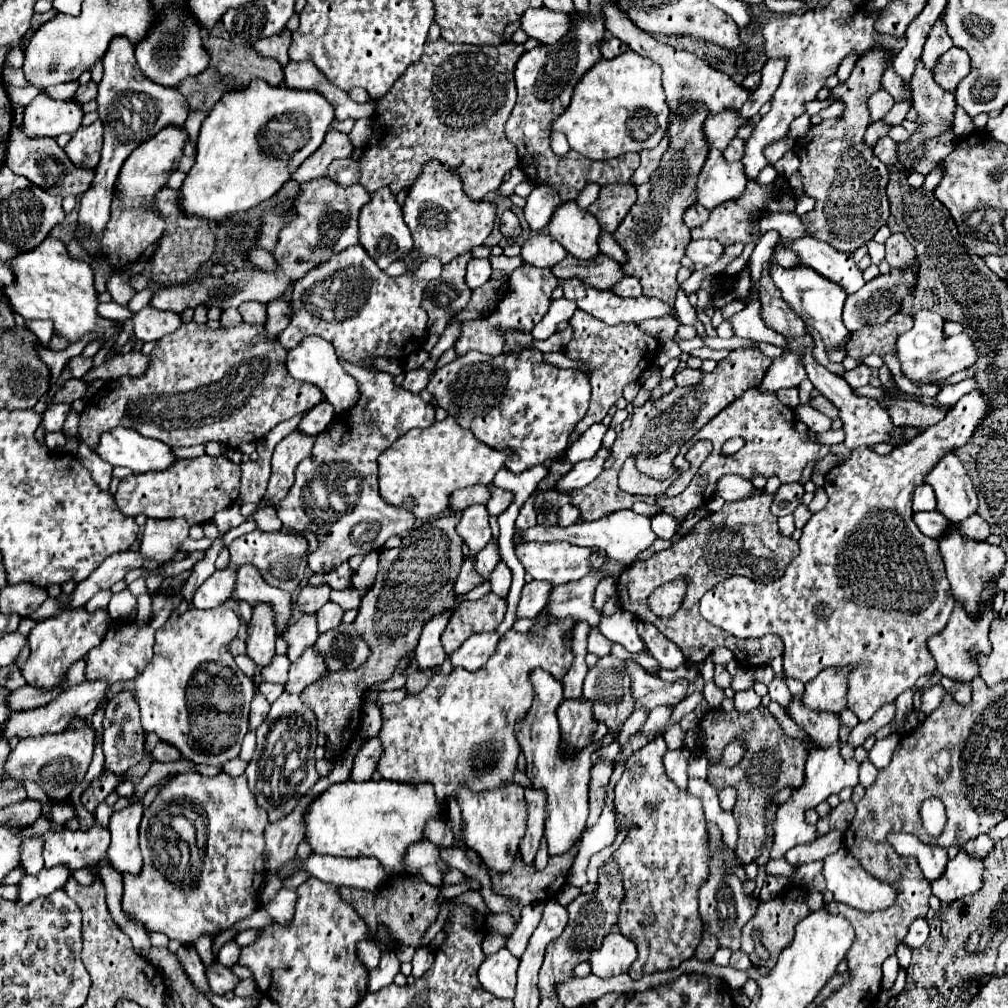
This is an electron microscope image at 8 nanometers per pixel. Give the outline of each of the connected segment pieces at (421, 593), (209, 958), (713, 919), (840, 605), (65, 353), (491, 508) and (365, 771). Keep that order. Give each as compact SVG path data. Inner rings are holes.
M461 513L431 519L403 535L401 547L383 549L379 553L379 573L371 589L361 599L359 615L355 619L357 633L361 633L361 639L371 649L369 661L365 661L361 669L327 671L321 681L303 689L301 701L315 713L317 729L327 737L325 761L335 761L357 737L363 697L369 685L387 681L399 659L407 651L415 649L423 625L433 615L455 605L453 583L463 563L463 539L455 531L459 517Z
M199 935L195 941L193 941L193 947L197 949L199 957L203 959L205 965L211 965L215 961L213 953L211 953L211 937L209 935Z
M713 823L707 825L707 831L709 831L709 843L711 843L711 875L699 889L699 915L701 915L705 931L711 933L713 937L717 937L719 947L729 947L731 951L737 951L741 945L741 929L753 917L757 903L753 899L749 899L749 895L743 891L741 881L735 875L723 871L721 861L713 859L717 845L721 843L721 839L719 839L721 833Z
M971 391L961 397L951 411L947 411L943 421L925 429L925 433L907 445L895 447L885 457L877 455L871 447L853 449L845 463L833 467L825 475L825 493L829 495L829 503L803 527L803 535L799 539L801 551L789 563L785 577L773 583L753 583L749 577L729 577L701 597L701 615L709 623L741 639L777 633L785 641L785 675L803 683L811 681L825 667L851 665L847 705L860 722L873 717L873 713L885 703L893 703L895 697L911 689L919 677L935 671L935 661L933 655L929 655L927 639L947 625L955 605L949 581L945 577L943 559L939 555L939 543L925 537L913 523L911 495L915 487L923 483L923 475L929 473L947 451L967 443L987 409L987 401L981 393Z
M87 335L85 339L77 341L75 345L69 345L69 347L67 347L67 349L63 349L63 351L51 351L51 349L41 347L41 345L37 345L37 343L35 343L35 349L37 349L39 357L47 361L45 365L49 367L49 373L51 373L51 379L49 379L49 389L53 389L53 385L55 385L55 381L59 379L59 375L61 375L61 371L63 371L63 367L65 367L65 363L67 363L71 357L81 355L81 351L85 349L87 341L93 341L93 339L95 339L93 335Z
M489 485L489 493L491 493L491 497L489 497L489 501L487 501L487 511L489 511L489 515L499 515L499 513L503 513L507 507L509 507L509 503L511 503L511 493L509 491L505 491L505 489L499 489L499 487L495 487L495 485Z
M377 737L367 739L361 745L361 749L359 749L359 753L357 753L355 761L353 761L351 779L353 781L369 781L373 771L375 771L375 767L377 767L379 755L381 755L381 741Z

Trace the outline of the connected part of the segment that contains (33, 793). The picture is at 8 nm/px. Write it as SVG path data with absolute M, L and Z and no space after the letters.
M23 781L22 784L27 791L28 798L39 801L43 807L43 816L46 819L49 819L52 805L48 795L43 791L43 789L41 789L39 784L33 781Z

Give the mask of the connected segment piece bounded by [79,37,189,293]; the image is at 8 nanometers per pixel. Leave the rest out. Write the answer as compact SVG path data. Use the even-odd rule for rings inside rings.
M113 37L113 41L109 43L109 49L105 53L105 59L103 59L103 67L105 67L105 73L103 73L103 79L99 83L99 95L97 95L97 111L99 111L99 119L103 121L105 125L105 143L103 143L103 151L101 151L101 161L97 165L97 175L91 183L91 189L81 197L81 207L79 207L79 227L81 229L89 229L89 233L81 239L81 245L85 249L85 253L89 255L89 265L93 267L95 271L95 289L99 293L105 291L105 283L107 279L115 273L113 271L113 265L111 261L105 257L103 249L101 249L101 233L105 233L105 225L109 223L109 209L111 209L111 201L113 201L113 189L115 189L115 181L117 181L117 175L125 163L125 159L133 153L133 149L137 149L141 143L149 141L155 133L159 133L163 127L167 125L177 125L177 127L183 127L185 119L187 119L187 113L189 113L189 103L185 101L185 97L177 91L177 89L169 89L169 87L161 87L153 81L149 81L137 61L135 61L135 53L133 53L133 43L127 39L127 37Z

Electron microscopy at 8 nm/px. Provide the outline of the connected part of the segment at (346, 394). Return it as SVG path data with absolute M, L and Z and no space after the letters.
M305 337L305 341L301 341L301 345L289 349L285 365L293 379L317 385L323 391L323 395L327 397L327 401L331 405L335 405L337 415L349 413L349 409L353 409L353 405L357 405L357 401L359 401L357 381L343 371L343 367L337 361L337 355L333 353L333 345L329 345L329 341L325 341L323 337Z

